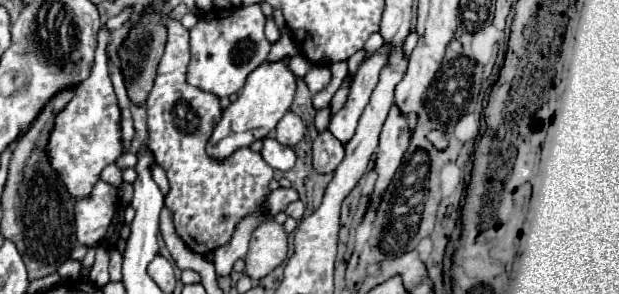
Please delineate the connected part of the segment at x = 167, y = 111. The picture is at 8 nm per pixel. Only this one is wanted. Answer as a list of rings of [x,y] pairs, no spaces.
[[[169,17],[165,21],[167,43],[159,61],[153,89],[146,101],[149,149],[155,153],[157,165],[165,169],[171,191],[165,205],[173,213],[175,231],[189,249],[207,255],[225,245],[235,225],[251,211],[255,211],[269,193],[273,169],[259,153],[243,147],[225,161],[213,161],[205,153],[205,143],[213,127],[221,119],[219,99],[185,81],[189,65],[189,31],[181,21]]]

